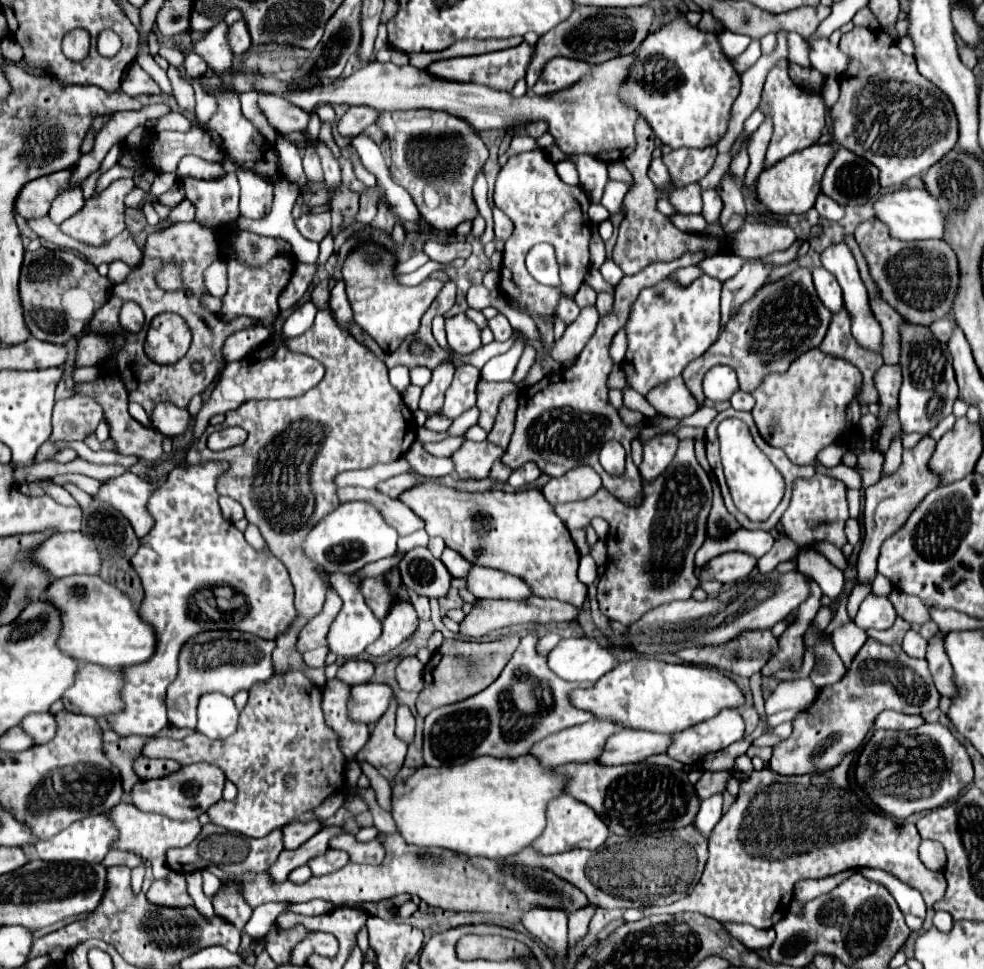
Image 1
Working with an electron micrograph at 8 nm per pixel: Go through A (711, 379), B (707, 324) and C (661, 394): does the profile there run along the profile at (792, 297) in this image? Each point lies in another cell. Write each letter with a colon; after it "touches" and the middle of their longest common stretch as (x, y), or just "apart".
A: touches (704, 376)
B: touches (702, 354)
C: touches (690, 392)

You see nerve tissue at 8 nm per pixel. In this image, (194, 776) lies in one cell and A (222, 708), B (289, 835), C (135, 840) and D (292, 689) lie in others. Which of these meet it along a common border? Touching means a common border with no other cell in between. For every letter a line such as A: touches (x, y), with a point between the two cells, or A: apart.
A: apart
B: apart
C: touches (160, 814)
D: touches (209, 763)

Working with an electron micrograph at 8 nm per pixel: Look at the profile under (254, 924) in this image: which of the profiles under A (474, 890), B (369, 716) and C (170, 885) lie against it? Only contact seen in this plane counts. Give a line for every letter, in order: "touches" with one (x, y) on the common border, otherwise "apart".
A: touches (270, 902)
B: apart
C: apart

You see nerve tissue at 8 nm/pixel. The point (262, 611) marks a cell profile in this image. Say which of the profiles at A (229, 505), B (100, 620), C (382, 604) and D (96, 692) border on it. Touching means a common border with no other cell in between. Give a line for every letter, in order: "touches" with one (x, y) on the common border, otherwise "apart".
A: touches (222, 514)
B: touches (156, 639)
C: apart
D: touches (121, 696)

